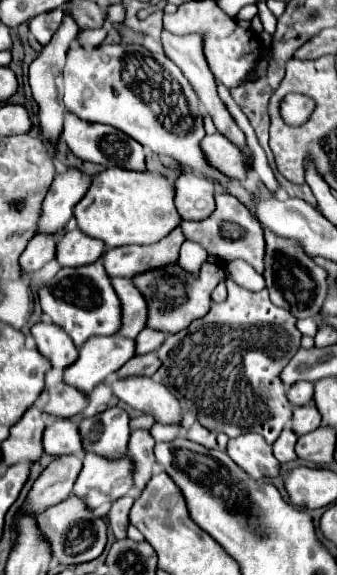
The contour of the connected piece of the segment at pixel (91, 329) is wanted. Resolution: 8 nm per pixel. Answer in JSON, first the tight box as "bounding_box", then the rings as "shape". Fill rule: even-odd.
{"bounding_box":[38,261,120,347],"shape":[[[94,261],[90,265],[60,269],[48,285],[40,287],[38,301],[48,319],[60,325],[70,335],[76,347],[80,347],[88,337],[114,335],[118,331],[120,323],[118,295],[114,295],[114,289],[110,287],[110,277],[106,275],[100,261]]]}

